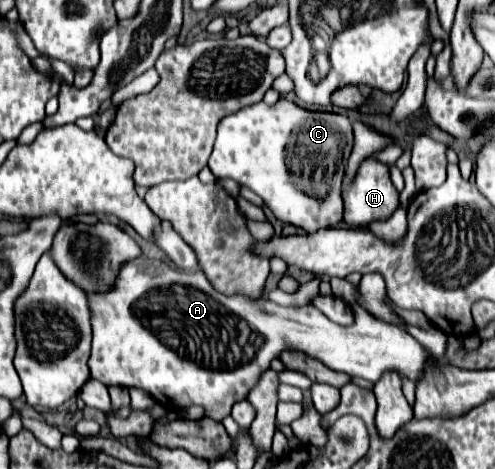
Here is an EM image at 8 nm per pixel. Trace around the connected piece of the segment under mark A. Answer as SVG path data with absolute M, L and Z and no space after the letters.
M137 257L123 265L111 293L85 295L89 299L93 329L93 349L89 359L91 379L105 385L145 389L159 405L173 411L199 405L207 409L207 417L219 423L231 415L231 407L237 401L247 399L247 393L259 383L259 377L283 351L309 355L333 371L343 371L351 377L363 377L373 383L379 381L387 369L397 369L399 375L407 375L417 381L419 371L429 357L429 351L423 349L409 333L375 319L359 305L355 307L355 323L351 327L339 327L313 305L281 307L267 297L253 299L247 295L223 295L211 287L203 271L181 271L147 257Z

